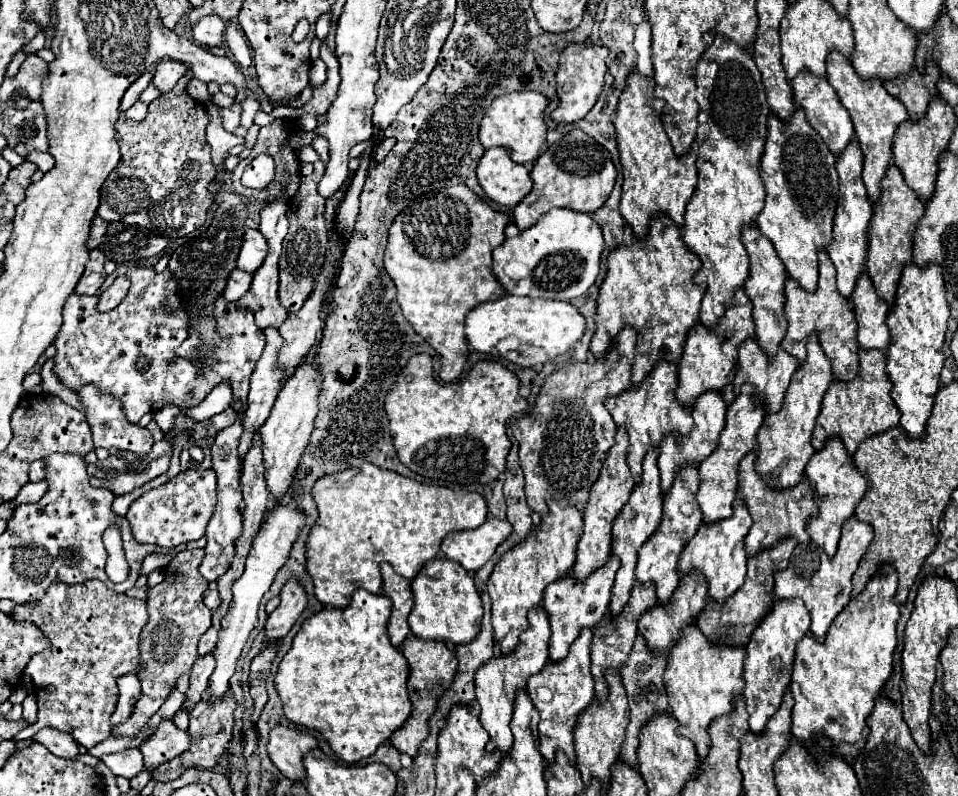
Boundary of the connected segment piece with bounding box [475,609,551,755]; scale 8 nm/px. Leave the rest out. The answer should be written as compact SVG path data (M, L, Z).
M531 609L529 627L519 635L519 643L517 643L515 651L509 655L493 657L489 663L481 665L479 671L475 673L475 691L477 691L477 701L481 705L479 721L481 721L483 729L489 733L489 743L485 745L487 753L493 753L499 749L503 755L509 755L511 745L513 745L513 733L509 729L509 723L513 717L515 695L527 687L527 679L531 675L539 673L539 669L543 669L543 665L547 665L549 637L551 637L551 629L549 629L547 613L543 609Z

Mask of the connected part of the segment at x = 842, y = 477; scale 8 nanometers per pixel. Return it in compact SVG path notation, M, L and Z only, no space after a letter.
M837 437L829 439L829 441L825 443L825 447L809 459L807 469L805 469L805 475L807 475L807 479L811 481L813 499L815 499L815 505L817 505L817 509L819 509L819 515L813 517L813 519L807 523L807 533L809 533L809 537L811 537L829 557L833 557L835 551L837 551L839 537L841 537L841 527L843 527L843 523L845 523L847 519L853 517L857 503L859 503L861 497L865 495L867 481L859 475L859 471L855 469L855 463L853 463L851 457L845 453L845 447L841 445L841 441L839 441Z

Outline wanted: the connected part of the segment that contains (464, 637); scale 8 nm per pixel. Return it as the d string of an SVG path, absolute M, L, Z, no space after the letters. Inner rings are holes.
M445 557L429 561L411 581L411 589L415 607L409 613L409 627L415 637L425 641L441 641L447 645L467 645L477 637L479 621L483 619L483 605L473 577L459 563Z

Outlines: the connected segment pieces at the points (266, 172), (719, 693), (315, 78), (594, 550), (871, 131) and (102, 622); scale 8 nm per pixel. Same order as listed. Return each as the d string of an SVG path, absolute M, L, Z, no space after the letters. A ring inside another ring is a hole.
M257 155L245 169L241 183L251 189L263 189L275 175L275 163L269 155Z
M687 627L681 633L677 647L667 657L667 669L663 675L671 717L679 721L679 733L689 737L703 761L709 753L709 725L713 719L727 715L735 709L735 699L743 689L743 661L745 649L717 647L697 627Z
M315 59L311 67L311 85L321 85L325 79L327 79L327 67L321 59Z
M617 429L615 435L615 445L613 449L609 449L609 453L603 459L603 467L599 473L597 483L591 489L589 501L583 509L583 535L577 543L577 563L573 567L573 577L577 581L585 581L595 569L599 569L601 565L607 563L609 555L611 555L611 529L613 529L613 521L617 517L617 513L621 513L621 509L625 507L625 503L629 501L631 491L635 489L635 481L633 475L627 467L627 449L629 449L629 439L625 429Z
M831 51L831 57L827 59L827 81L839 95L839 101L849 111L853 127L855 127L855 139L861 145L861 151L865 155L863 165L863 181L869 193L871 203L877 203L881 197L881 179L885 177L885 171L889 169L893 161L893 137L901 123L909 121L907 109L901 105L899 99L891 97L883 83L879 81L863 81L857 77L851 61L845 61L845 57L837 51Z
M103 581L49 585L45 597L35 603L17 605L13 619L35 621L51 639L51 647L33 655L25 673L33 679L39 715L33 725L19 733L15 741L31 739L39 729L51 727L69 733L85 749L95 747L111 735L109 717L117 703L117 677L139 673L139 635L147 621L147 603L115 593Z

